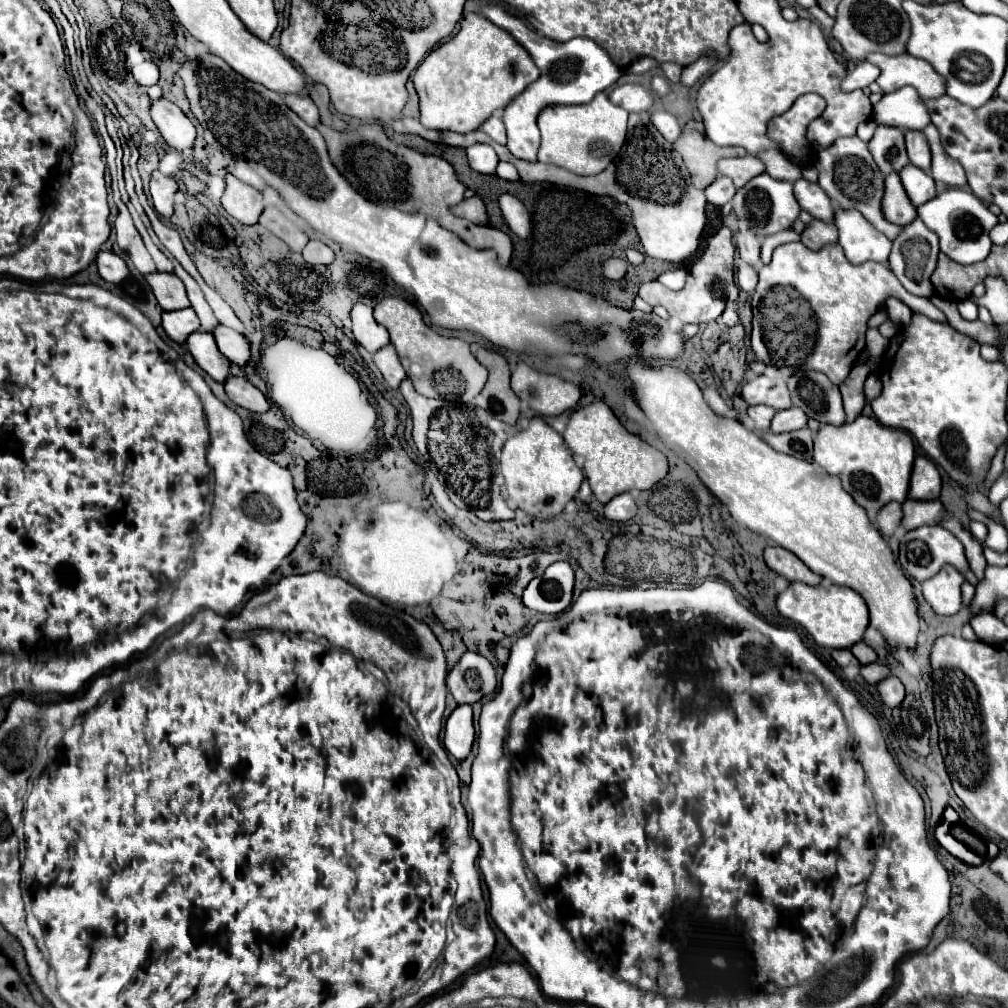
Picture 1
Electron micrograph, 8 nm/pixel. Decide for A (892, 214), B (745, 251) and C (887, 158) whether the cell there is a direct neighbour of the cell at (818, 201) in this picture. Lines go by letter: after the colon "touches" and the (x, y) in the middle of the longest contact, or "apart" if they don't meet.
A: apart
B: apart
C: apart

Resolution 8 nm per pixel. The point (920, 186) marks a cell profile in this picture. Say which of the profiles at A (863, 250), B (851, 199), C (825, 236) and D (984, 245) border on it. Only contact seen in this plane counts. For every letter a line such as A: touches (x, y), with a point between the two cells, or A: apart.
A: apart
B: apart
C: apart
D: touches (927, 200)

